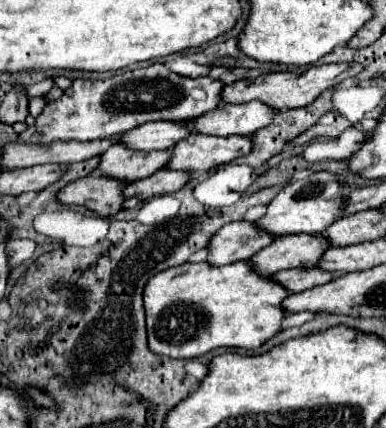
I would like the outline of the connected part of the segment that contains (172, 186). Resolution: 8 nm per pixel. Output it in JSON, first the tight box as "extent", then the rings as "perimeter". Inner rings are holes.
{"extent":[122,170,190,200],"perimeter":[[[158,170],[158,174],[152,174],[150,178],[142,178],[138,182],[126,184],[122,190],[124,198],[138,198],[138,200],[148,200],[152,196],[162,196],[162,194],[172,194],[180,190],[188,182],[190,174],[186,172],[176,172],[176,170]]]}

